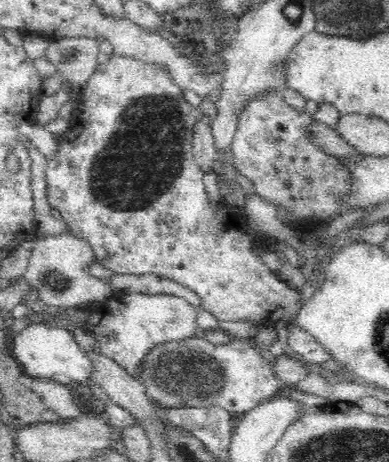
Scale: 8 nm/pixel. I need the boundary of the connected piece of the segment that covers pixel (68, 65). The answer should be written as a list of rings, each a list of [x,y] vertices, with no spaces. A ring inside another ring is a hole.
[[[67,37],[51,41],[46,48],[45,57],[57,68],[57,75],[72,83],[72,97],[70,101],[73,101],[78,106],[79,97],[83,95],[85,85],[89,83],[89,77],[93,75],[95,69],[100,65],[99,61],[97,61],[99,44],[96,38]]]

